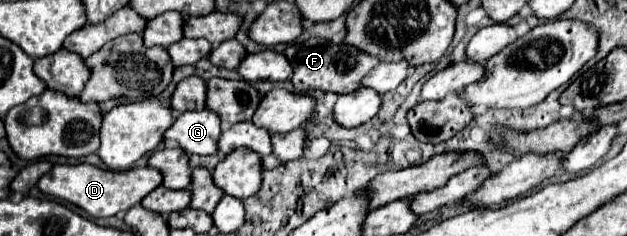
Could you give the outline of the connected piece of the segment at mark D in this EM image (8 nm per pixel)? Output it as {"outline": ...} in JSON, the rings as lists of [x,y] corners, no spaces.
{"outline":[[[54,165],[40,181],[38,189],[40,193],[72,203],[86,211],[90,217],[112,217],[118,211],[128,211],[132,205],[140,203],[152,189],[156,189],[162,183],[160,171],[154,171],[152,167],[134,167],[126,171],[110,171],[110,169],[98,169],[92,165]]]}

